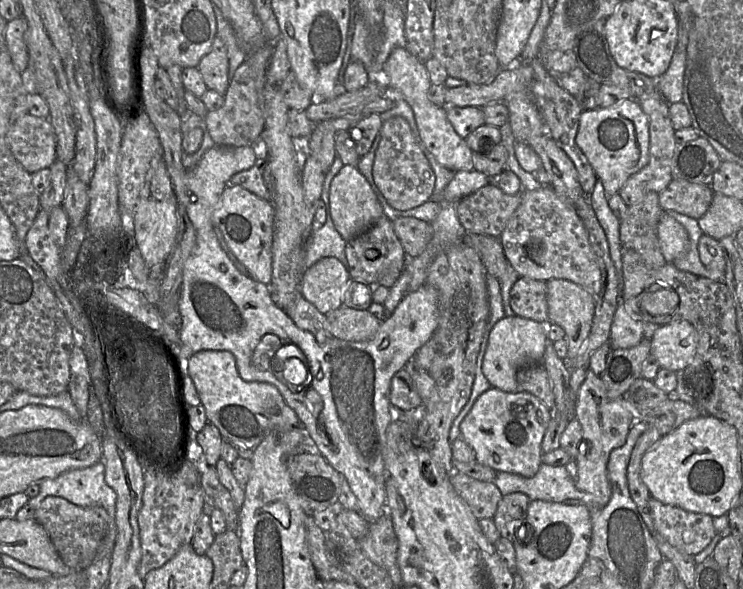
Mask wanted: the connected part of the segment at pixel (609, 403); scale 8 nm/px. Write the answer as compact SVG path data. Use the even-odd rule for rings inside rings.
M589 368L579 389L576 399L576 419L582 428L583 439L579 444L579 453L575 459L577 489L588 494L599 508L604 507L611 497L611 484L607 477L607 463L611 451L624 445L632 426L631 408L622 398L608 397L605 385L600 376Z

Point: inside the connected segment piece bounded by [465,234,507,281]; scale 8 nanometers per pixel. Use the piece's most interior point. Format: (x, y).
(490, 248)

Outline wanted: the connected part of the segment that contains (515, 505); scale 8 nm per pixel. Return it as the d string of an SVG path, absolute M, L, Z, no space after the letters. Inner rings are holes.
M521 492L502 496L493 517L500 537L512 543L516 541L516 530L525 522L530 499Z

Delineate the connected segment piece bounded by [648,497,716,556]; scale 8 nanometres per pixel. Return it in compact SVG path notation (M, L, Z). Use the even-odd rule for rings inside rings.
M653 497L648 503L656 534L688 555L699 554L716 535L713 518L707 514L665 505Z

